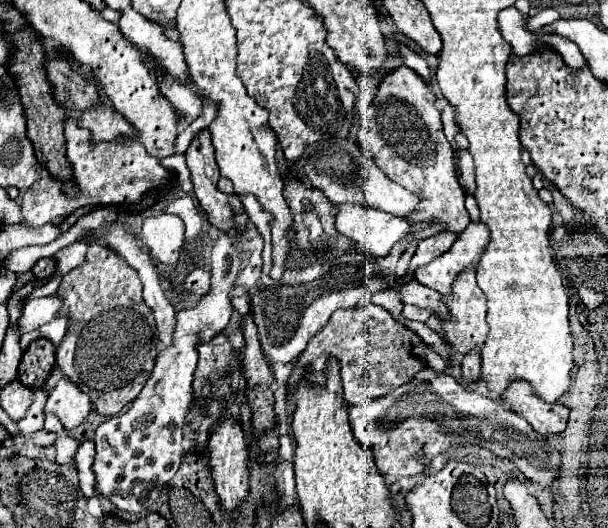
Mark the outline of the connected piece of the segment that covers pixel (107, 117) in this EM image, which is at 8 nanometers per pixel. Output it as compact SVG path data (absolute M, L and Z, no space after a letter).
M103 98L103 104L93 108L93 110L85 110L79 126L89 128L93 134L93 140L101 142L101 140L115 140L117 136L135 136L133 126L113 110L111 102L107 98Z

